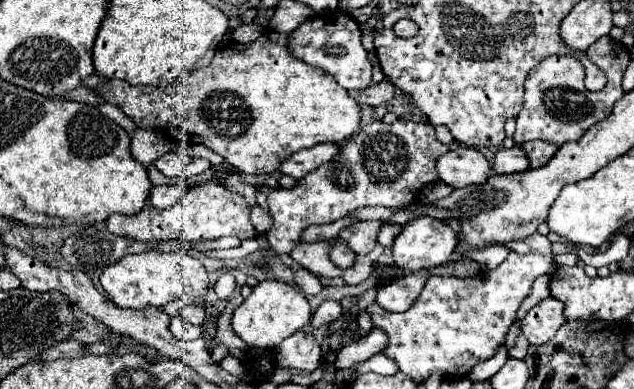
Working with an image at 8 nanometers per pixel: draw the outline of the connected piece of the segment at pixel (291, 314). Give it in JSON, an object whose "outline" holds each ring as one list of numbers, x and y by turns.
{"outline":[[262,281,258,283,252,293,244,299,244,303,232,315,232,329,234,333,248,345,260,349,274,349,286,337,300,331,310,321,310,305,302,291,294,285,280,283,280,281]]}

